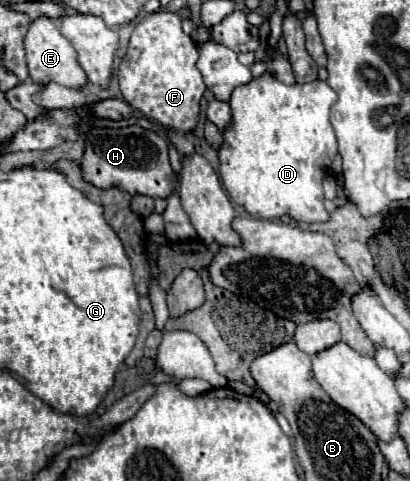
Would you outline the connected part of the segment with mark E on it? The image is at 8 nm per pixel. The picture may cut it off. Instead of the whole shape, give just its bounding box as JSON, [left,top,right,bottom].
[26,17,86,89]

